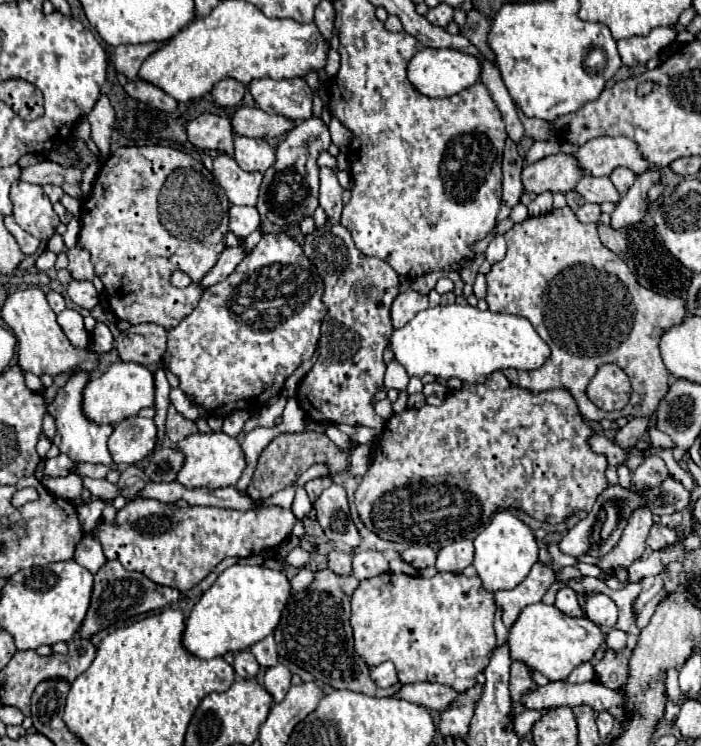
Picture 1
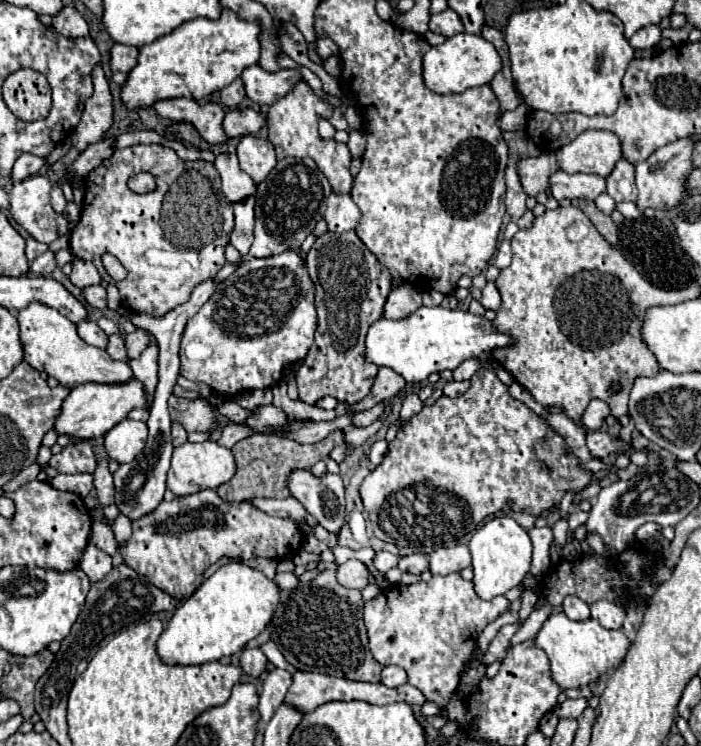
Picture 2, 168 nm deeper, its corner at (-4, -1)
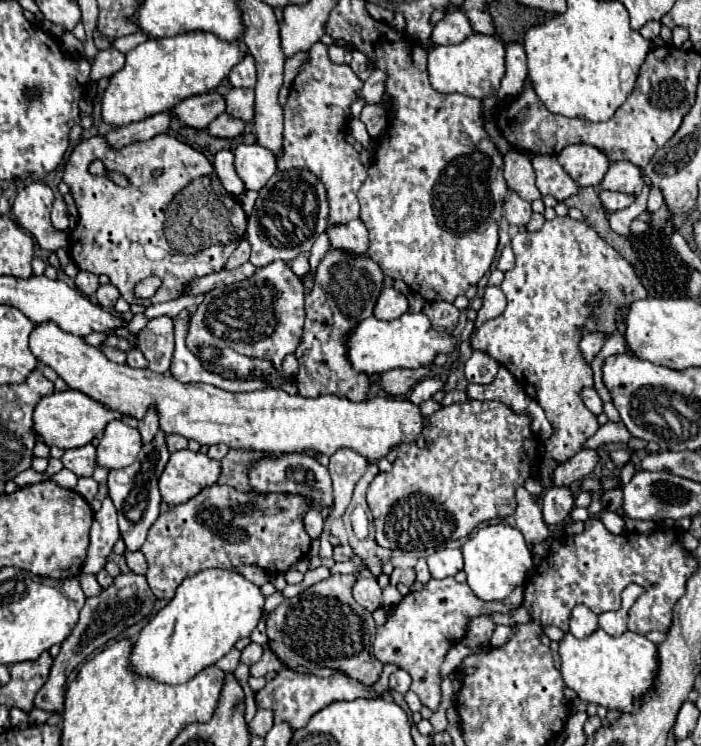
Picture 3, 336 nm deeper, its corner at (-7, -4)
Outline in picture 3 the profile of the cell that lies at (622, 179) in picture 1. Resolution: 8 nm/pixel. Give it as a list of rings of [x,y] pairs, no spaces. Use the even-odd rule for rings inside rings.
[[[616,161],[610,165],[600,187],[608,189],[608,191],[620,191],[620,193],[638,197],[644,187],[644,179],[636,165],[632,165],[628,161]]]

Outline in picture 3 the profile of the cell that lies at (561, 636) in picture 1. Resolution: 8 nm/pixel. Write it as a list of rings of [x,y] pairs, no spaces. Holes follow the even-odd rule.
[[[596,629],[584,639],[576,639],[570,631],[560,639],[558,653],[562,659],[564,685],[576,691],[586,703],[596,703],[606,709],[636,711],[634,699],[652,689],[656,675],[656,645],[644,635],[626,631],[620,637],[612,637],[602,629]]]

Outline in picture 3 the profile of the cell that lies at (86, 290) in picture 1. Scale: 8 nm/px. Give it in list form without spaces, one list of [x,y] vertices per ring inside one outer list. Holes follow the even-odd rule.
[[[108,283],[108,285],[100,285],[98,291],[96,291],[96,301],[98,301],[98,305],[104,307],[104,309],[108,309],[108,311],[114,309],[114,303],[116,303],[118,297],[120,297],[120,293],[118,293],[116,287],[110,285],[110,283]]]

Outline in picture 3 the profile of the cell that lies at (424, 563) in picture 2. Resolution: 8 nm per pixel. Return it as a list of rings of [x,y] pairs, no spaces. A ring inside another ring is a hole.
[[[394,569],[394,573],[390,575],[390,583],[404,583],[404,585],[412,585],[416,581],[416,571],[414,569]]]

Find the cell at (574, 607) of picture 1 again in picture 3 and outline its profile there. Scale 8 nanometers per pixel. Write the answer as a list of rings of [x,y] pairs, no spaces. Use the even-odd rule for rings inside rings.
[[[576,605],[570,613],[570,633],[578,639],[588,637],[592,631],[598,629],[598,617],[586,605]]]

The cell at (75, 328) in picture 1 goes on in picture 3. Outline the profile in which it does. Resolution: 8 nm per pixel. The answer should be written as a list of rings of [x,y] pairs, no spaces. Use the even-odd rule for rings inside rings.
[[[100,345],[100,351],[114,363],[126,363],[126,353],[124,351],[118,351],[118,349],[108,347],[108,345]]]

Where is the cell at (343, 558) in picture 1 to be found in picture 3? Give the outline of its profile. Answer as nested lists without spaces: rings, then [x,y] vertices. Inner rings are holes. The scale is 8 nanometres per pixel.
[[[366,573],[358,575],[358,579],[352,587],[352,593],[354,593],[354,599],[368,611],[374,611],[376,607],[382,605],[382,589],[380,589],[378,581]]]

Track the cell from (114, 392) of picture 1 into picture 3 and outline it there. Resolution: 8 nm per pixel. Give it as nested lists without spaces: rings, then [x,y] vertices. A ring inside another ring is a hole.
[[[66,389],[66,391],[60,391],[60,393],[56,391],[56,393],[40,399],[40,403],[36,405],[36,411],[34,411],[34,429],[44,439],[46,445],[74,449],[74,447],[84,447],[84,445],[92,443],[94,437],[100,437],[104,433],[106,425],[112,419],[122,419],[122,417],[124,415],[120,411],[104,407],[102,403],[84,395],[82,391]]]

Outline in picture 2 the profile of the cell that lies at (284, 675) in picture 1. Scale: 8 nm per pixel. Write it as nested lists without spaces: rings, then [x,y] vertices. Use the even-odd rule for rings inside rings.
[[[271,670],[265,678],[263,692],[259,696],[259,716],[263,722],[269,722],[275,710],[283,704],[283,698],[291,686],[291,674],[287,670]]]

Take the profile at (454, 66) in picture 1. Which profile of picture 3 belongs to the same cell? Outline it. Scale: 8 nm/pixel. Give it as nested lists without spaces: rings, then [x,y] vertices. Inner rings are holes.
[[[474,33],[472,37],[464,39],[462,43],[434,47],[432,51],[428,51],[430,83],[440,93],[462,93],[462,95],[470,95],[470,97],[496,95],[496,91],[500,87],[500,79],[504,77],[504,71],[506,71],[504,69],[504,43],[498,37]],[[482,81],[490,83],[488,93],[484,93],[480,89]]]

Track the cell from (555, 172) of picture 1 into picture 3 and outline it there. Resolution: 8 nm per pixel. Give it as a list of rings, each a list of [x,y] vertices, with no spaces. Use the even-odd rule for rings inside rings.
[[[518,151],[504,155],[504,179],[508,187],[526,201],[534,201],[542,197],[542,193],[536,187],[536,173],[532,161]]]

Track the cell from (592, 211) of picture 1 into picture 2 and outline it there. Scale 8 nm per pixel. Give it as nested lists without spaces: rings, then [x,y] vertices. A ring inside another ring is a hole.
[[[603,192],[601,196],[597,196],[597,198],[595,198],[595,204],[597,204],[597,208],[599,208],[603,214],[611,214],[611,212],[615,210],[615,200],[613,200],[607,192]]]

